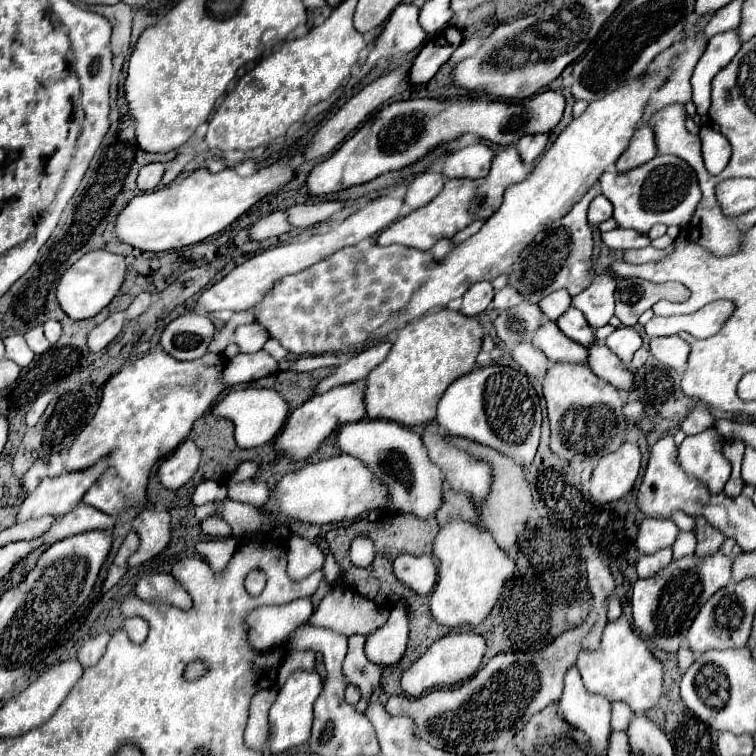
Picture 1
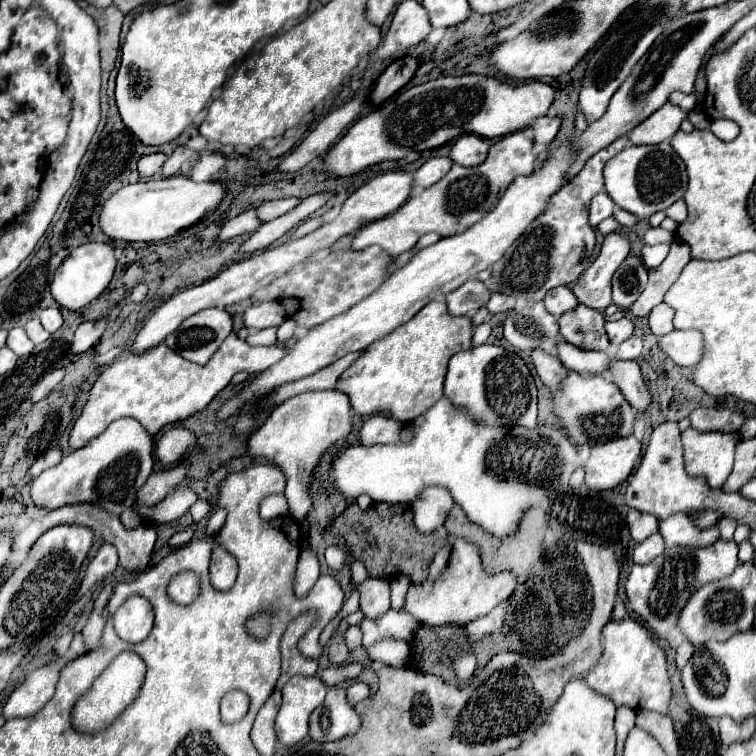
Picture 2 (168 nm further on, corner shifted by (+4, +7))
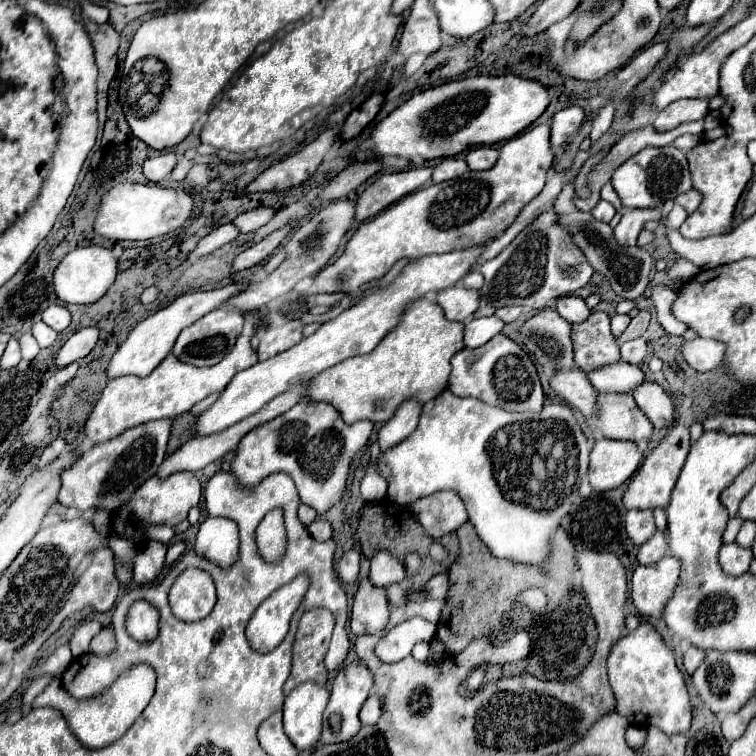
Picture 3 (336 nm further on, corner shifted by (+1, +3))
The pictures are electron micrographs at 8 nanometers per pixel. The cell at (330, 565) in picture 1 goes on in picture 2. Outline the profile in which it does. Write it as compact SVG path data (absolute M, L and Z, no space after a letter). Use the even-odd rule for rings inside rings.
M351 560L349 562L349 567L354 582L360 583L368 578L367 570L360 561Z

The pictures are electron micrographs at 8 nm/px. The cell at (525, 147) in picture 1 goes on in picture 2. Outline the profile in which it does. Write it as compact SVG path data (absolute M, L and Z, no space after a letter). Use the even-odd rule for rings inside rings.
M541 116L533 122L533 140L535 144L551 144L559 132L561 126L561 118L559 116Z

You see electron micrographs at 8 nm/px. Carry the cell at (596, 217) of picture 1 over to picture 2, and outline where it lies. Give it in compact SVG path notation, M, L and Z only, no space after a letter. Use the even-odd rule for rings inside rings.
M599 192L593 200L591 200L591 210L589 210L589 224L595 228L601 220L609 218L615 210L615 204L611 202L609 194L607 192Z

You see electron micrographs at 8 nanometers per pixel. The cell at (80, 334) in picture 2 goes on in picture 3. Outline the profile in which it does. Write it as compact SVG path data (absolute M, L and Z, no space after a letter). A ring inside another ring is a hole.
M82 328L78 330L74 336L68 338L68 342L62 346L62 350L56 356L56 366L64 368L84 356L90 354L90 350L94 348L94 344L98 342L98 328Z

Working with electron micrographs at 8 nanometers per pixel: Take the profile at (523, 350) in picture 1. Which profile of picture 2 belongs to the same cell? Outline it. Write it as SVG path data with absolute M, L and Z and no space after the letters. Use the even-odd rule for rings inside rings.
M533 350L533 352L531 352L531 358L533 358L535 370L537 370L541 382L543 382L551 392L561 390L561 382L565 380L565 374L569 374L569 370L563 366L563 362L561 362L557 356L547 354L547 352L543 352L543 350Z

